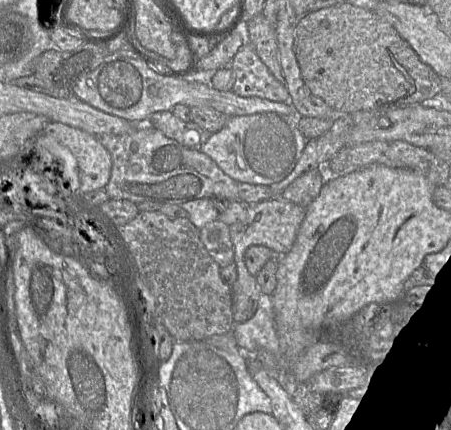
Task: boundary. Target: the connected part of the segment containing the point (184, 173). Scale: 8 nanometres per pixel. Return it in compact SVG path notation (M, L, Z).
M136 125L132 133L122 135L95 136L112 159L111 175L105 187L110 199L177 205L211 197L239 201L239 182L225 174L208 155L179 144L151 125Z

